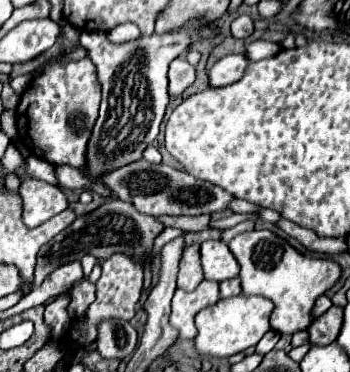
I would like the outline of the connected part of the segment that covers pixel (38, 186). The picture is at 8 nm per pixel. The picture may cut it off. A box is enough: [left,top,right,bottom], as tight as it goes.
[16,167,68,227]

